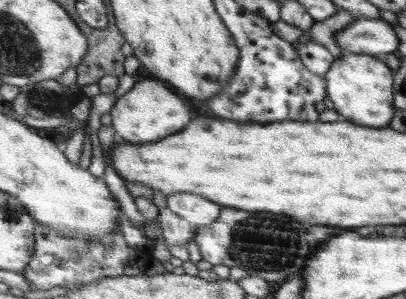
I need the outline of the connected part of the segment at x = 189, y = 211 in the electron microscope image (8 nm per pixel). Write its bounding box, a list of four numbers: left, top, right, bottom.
[166,193,221,228]

